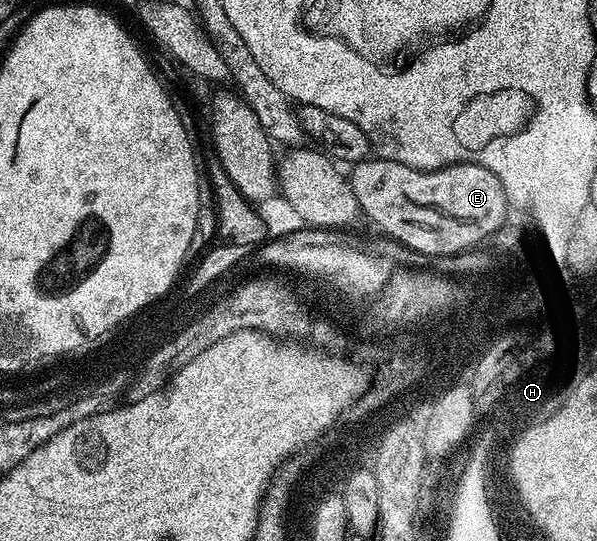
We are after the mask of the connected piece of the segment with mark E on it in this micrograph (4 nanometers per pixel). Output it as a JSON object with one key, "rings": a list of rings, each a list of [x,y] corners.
{"rings":[[[366,158],[352,163],[349,170],[349,183],[359,203],[359,211],[376,224],[378,231],[391,237],[422,255],[456,255],[467,249],[482,245],[487,237],[492,237],[500,227],[508,223],[509,205],[497,174],[485,166],[476,164],[451,164],[448,168],[438,168],[432,172],[422,172],[405,166],[401,162],[382,158]]]}

